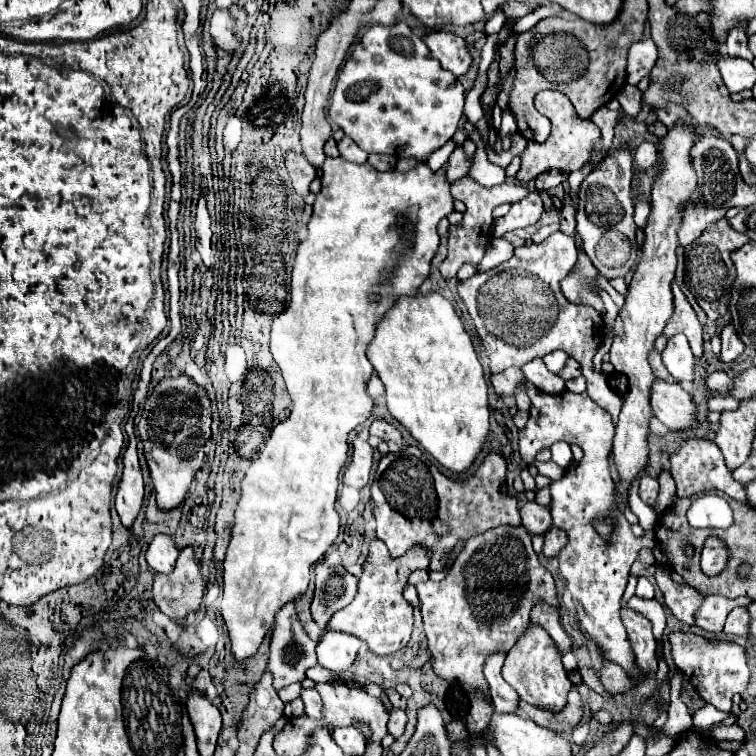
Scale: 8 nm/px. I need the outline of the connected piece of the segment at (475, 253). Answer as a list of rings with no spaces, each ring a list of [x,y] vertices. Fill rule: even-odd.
[[[464,176],[456,182],[452,182],[452,196],[462,200],[466,204],[466,212],[464,212],[464,220],[456,226],[450,226],[450,236],[448,236],[448,256],[446,260],[442,262],[440,266],[440,274],[442,278],[448,282],[450,278],[456,276],[456,272],[464,266],[464,264],[478,264],[480,258],[484,256],[484,250],[490,242],[490,226],[494,222],[494,216],[492,216],[492,210],[498,206],[498,204],[504,204],[504,202],[518,202],[522,198],[528,196],[529,191],[522,186],[522,184],[502,184],[502,186],[492,186],[492,188],[486,188],[486,186],[480,186],[476,180],[472,180],[470,176]]]

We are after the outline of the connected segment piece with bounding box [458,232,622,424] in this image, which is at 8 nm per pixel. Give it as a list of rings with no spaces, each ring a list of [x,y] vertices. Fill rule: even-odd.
[[[556,232],[542,244],[514,248],[514,256],[508,262],[484,274],[474,274],[466,282],[458,282],[458,294],[474,320],[492,374],[510,366],[524,366],[532,358],[544,358],[554,350],[566,350],[582,368],[586,366],[584,376],[588,382],[588,396],[592,396],[616,424],[622,398],[610,390],[604,374],[592,372],[592,358],[604,340],[602,316],[592,310],[592,306],[572,304],[560,294],[560,278],[572,270],[576,258],[578,250],[574,238]]]

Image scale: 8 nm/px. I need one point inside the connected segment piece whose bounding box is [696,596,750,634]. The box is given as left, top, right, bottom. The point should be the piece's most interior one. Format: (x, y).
(711, 615)

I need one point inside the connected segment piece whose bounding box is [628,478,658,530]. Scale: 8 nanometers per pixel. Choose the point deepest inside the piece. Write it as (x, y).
(646, 516)

